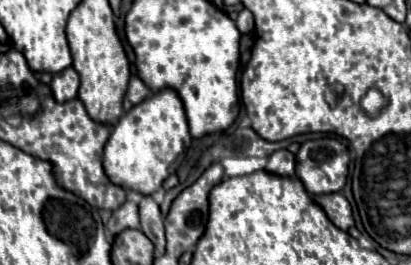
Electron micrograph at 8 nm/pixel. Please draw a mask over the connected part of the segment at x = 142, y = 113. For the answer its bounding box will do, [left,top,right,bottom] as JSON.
[103,88,191,196]

